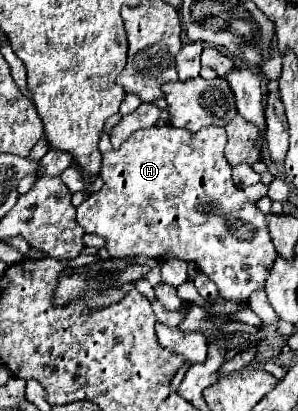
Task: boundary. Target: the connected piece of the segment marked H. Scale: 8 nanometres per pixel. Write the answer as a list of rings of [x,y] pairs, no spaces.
[[[155,125],[155,127],[149,127],[149,129],[143,129],[143,131],[135,131],[135,135],[131,135],[119,149],[115,149],[111,145],[111,137],[109,135],[103,135],[101,141],[99,141],[99,151],[101,151],[101,171],[99,175],[103,177],[105,185],[97,191],[97,193],[91,193],[79,207],[77,207],[77,223],[85,229],[85,233],[91,233],[91,235],[99,235],[105,239],[105,249],[109,251],[111,257],[137,257],[137,255],[145,255],[145,257],[153,257],[153,259],[181,259],[181,261],[193,261],[201,273],[205,273],[219,289],[219,295],[225,299],[225,301],[247,301],[251,297],[251,293],[259,291],[265,287],[265,281],[267,281],[267,275],[277,259],[277,251],[271,243],[271,237],[269,237],[269,231],[267,231],[267,221],[265,221],[265,215],[253,205],[249,203],[249,199],[245,197],[243,189],[239,189],[233,179],[231,179],[231,165],[227,163],[225,155],[223,155],[223,149],[225,149],[225,143],[227,143],[227,137],[225,137],[225,129],[223,127],[205,127],[197,133],[191,133],[187,129],[179,129],[179,127],[173,127],[173,125]]]

